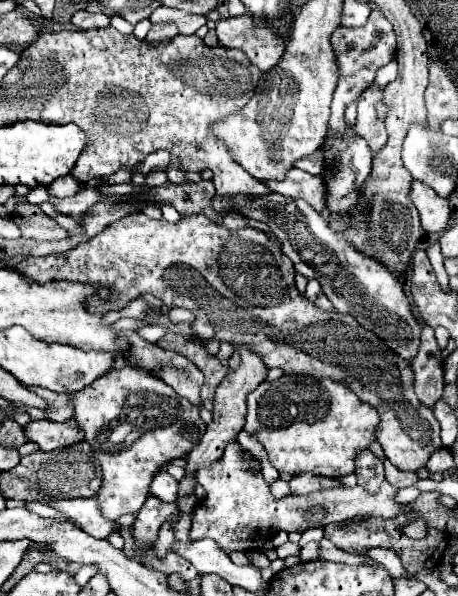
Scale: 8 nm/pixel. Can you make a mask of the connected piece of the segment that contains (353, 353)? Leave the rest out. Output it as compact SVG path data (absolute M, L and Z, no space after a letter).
M134 212L122 220L110 224L102 236L94 236L82 246L68 250L66 254L52 256L30 256L16 270L24 274L28 280L46 284L52 280L68 280L68 282L84 282L84 284L104 284L113 286L110 298L104 302L94 295L88 300L88 309L95 314L105 314L110 310L120 310L130 300L140 294L154 294L166 306L182 306L188 310L196 310L196 322L192 322L194 334L198 334L198 342L182 342L176 334L166 334L158 340L158 346L178 352L192 360L204 372L204 386L200 390L202 402L214 398L216 386L226 376L226 364L220 364L216 356L210 356L204 348L206 340L216 336L218 340L228 340L230 344L246 342L252 350L258 350L262 358L266 358L266 366L282 368L288 374L312 374L314 378L344 378L346 384L364 400L376 406L380 414L378 424L378 442L384 448L386 458L398 468L406 472L416 472L426 466L428 458L442 448L440 444L440 424L432 414L432 408L422 406L414 394L414 374L404 358L388 350L388 346L370 330L358 326L354 318L338 312L322 312L312 302L300 298L300 292L294 286L294 266L288 256L284 256L280 242L268 242L264 232L258 230L236 230L230 232L224 226L210 222L206 216L198 218L182 218L176 224L166 220L150 220L142 212Z

